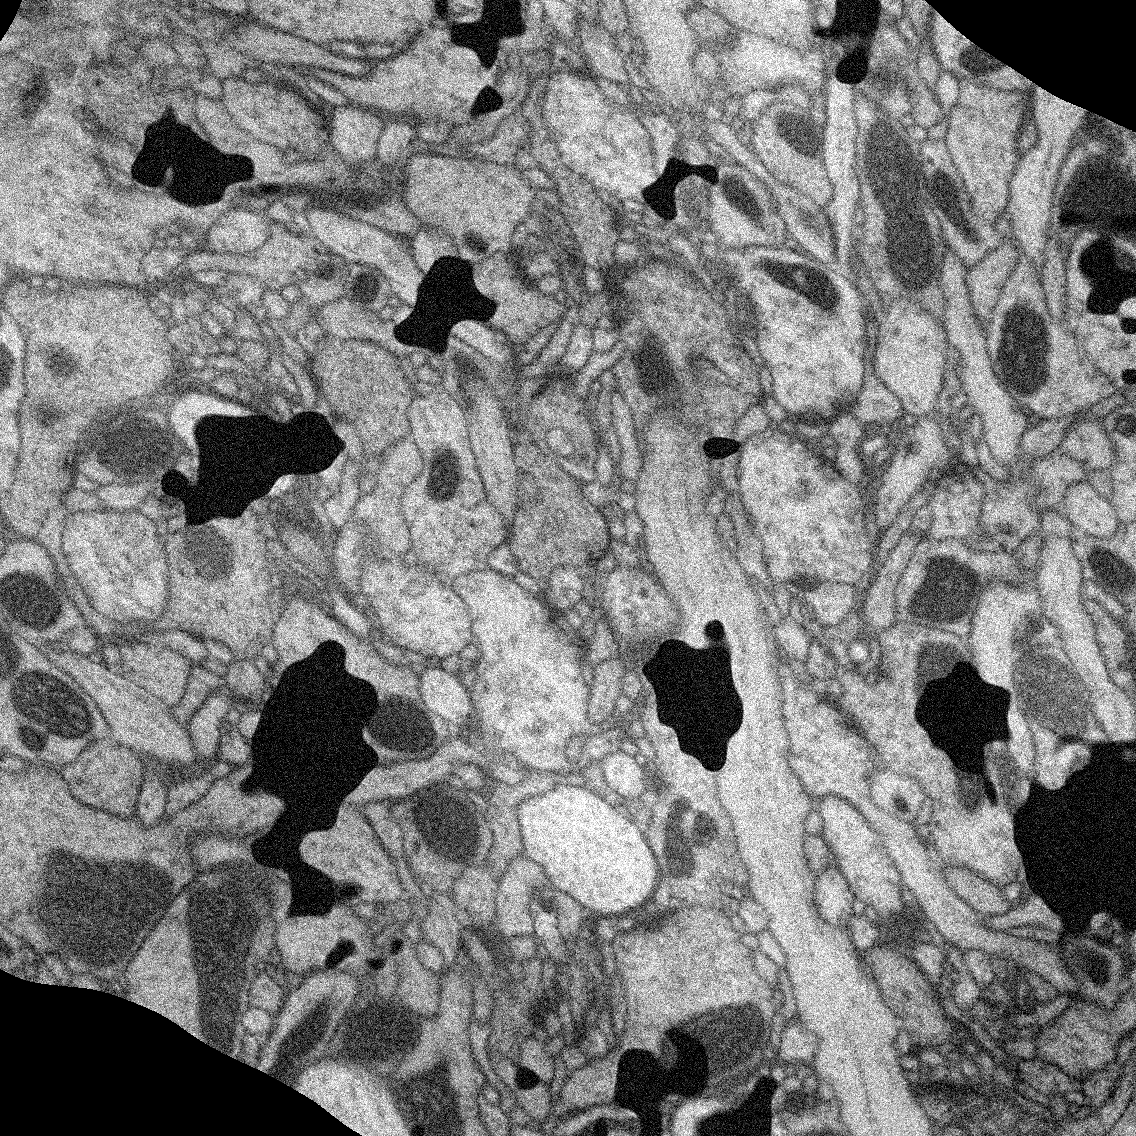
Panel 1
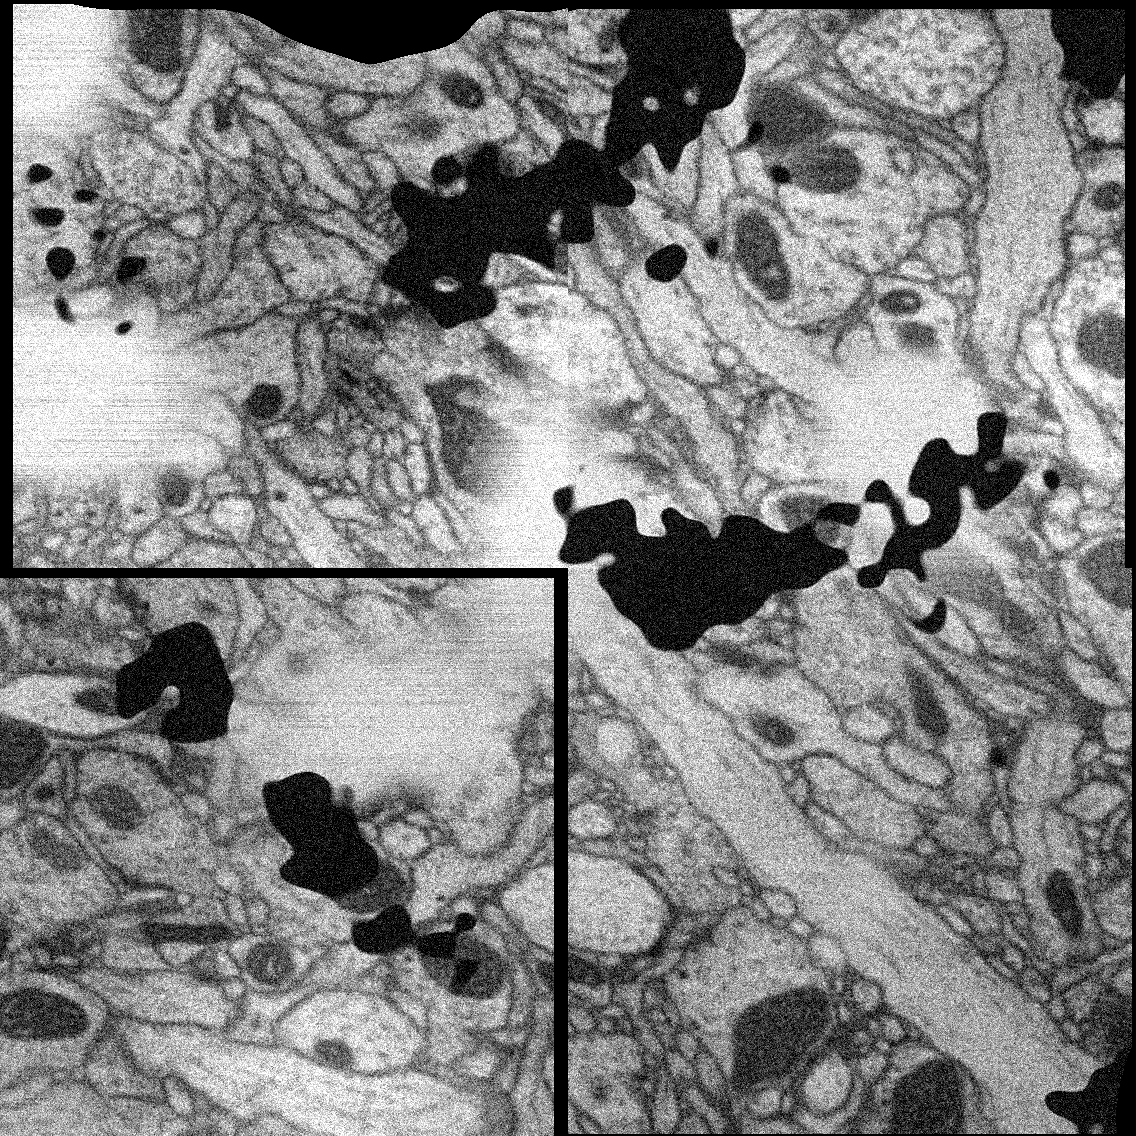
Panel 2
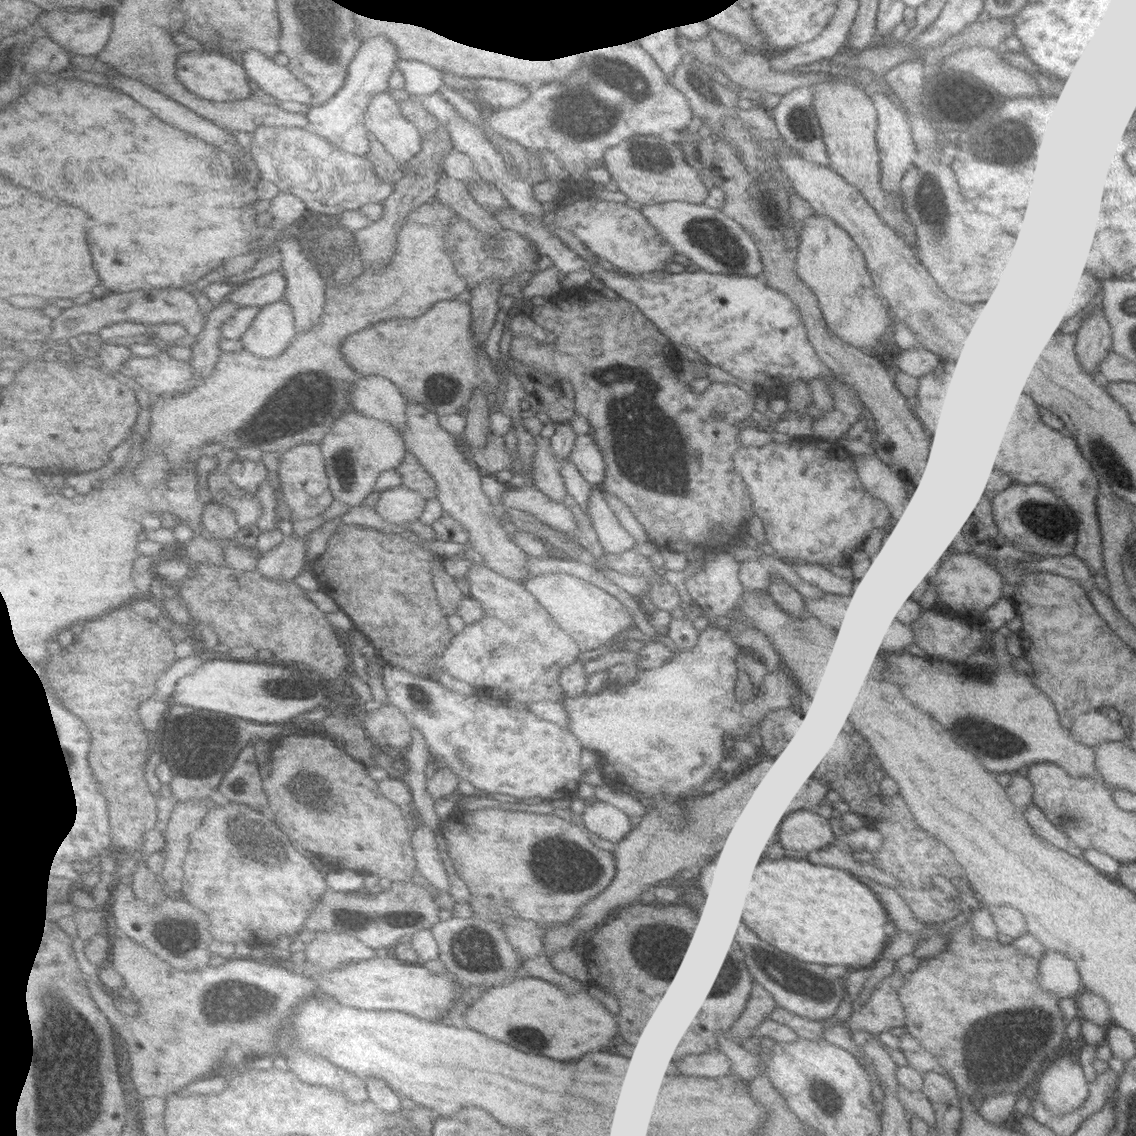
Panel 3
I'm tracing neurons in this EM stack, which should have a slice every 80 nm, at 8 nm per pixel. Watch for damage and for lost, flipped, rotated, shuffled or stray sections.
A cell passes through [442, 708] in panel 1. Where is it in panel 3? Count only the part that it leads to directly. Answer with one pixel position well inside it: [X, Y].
[610, 823]

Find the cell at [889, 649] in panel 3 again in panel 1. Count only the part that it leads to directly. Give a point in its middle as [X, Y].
[792, 638]

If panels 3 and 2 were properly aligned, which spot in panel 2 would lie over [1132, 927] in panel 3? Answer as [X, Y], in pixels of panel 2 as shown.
[903, 916]

